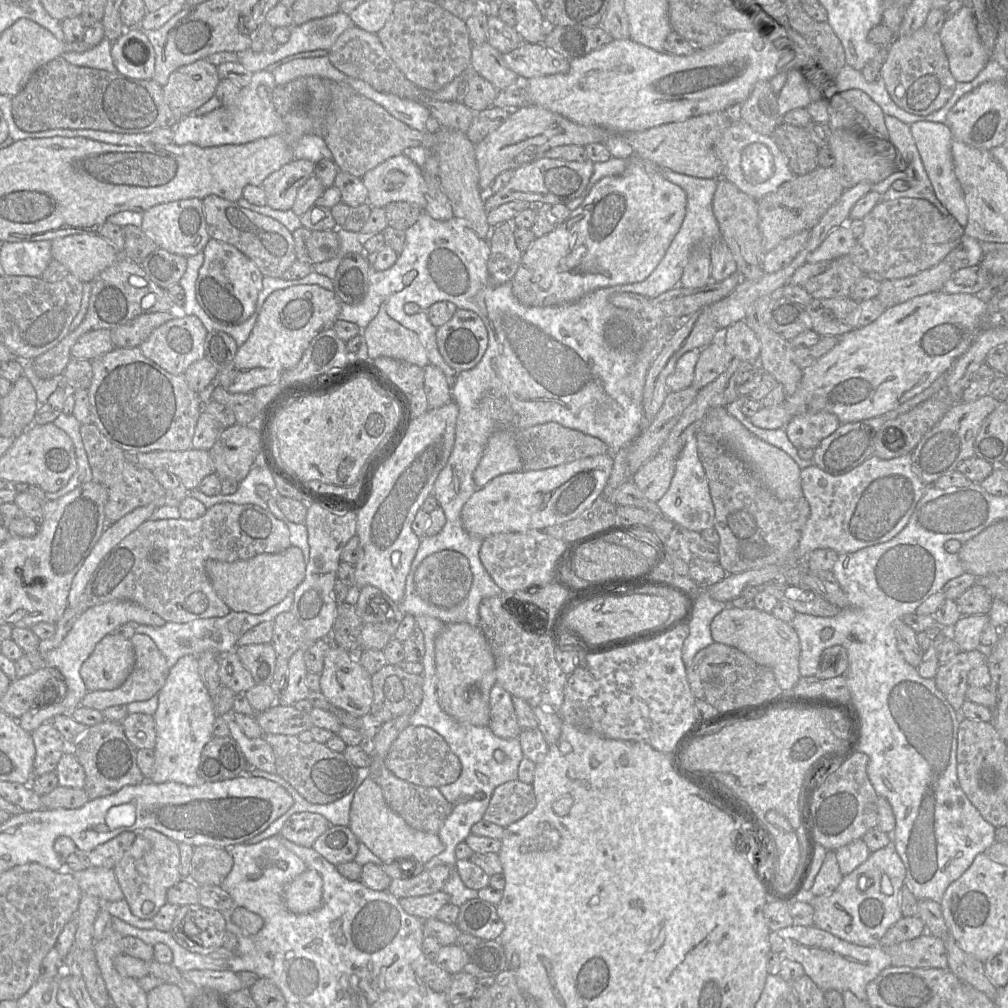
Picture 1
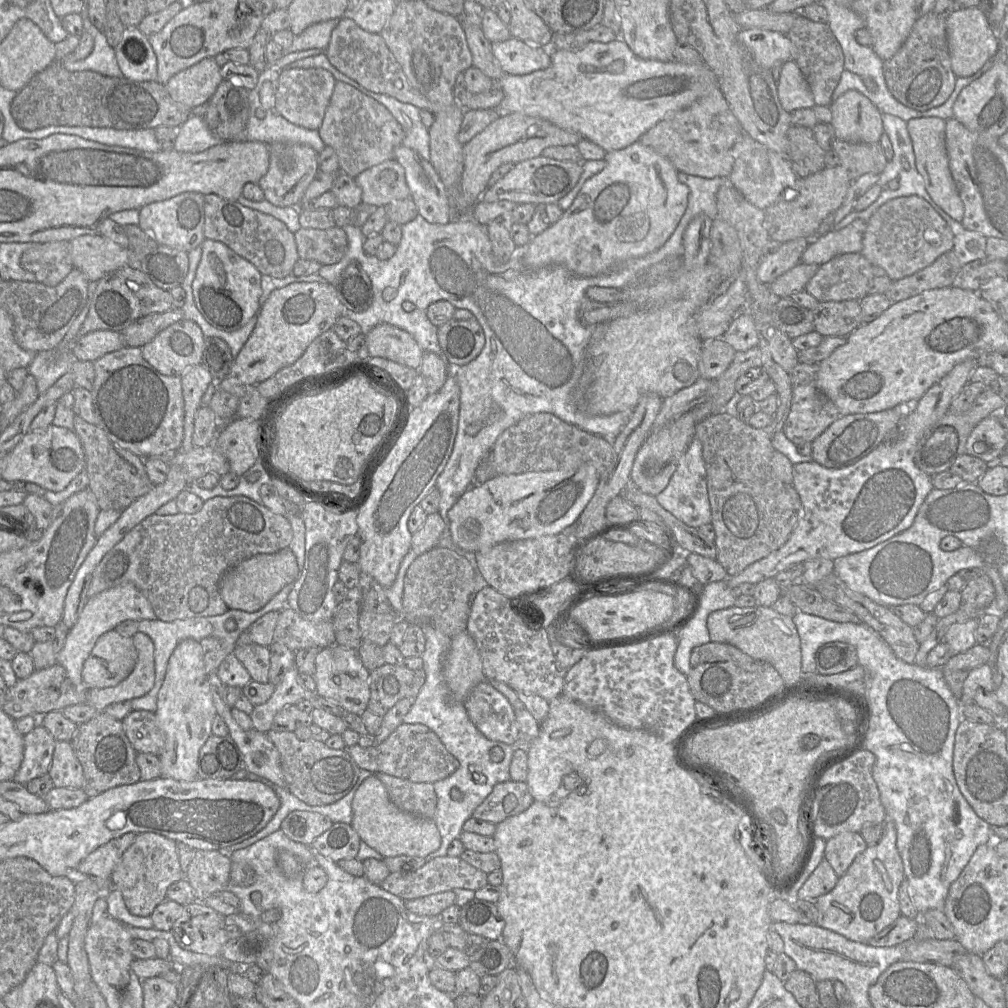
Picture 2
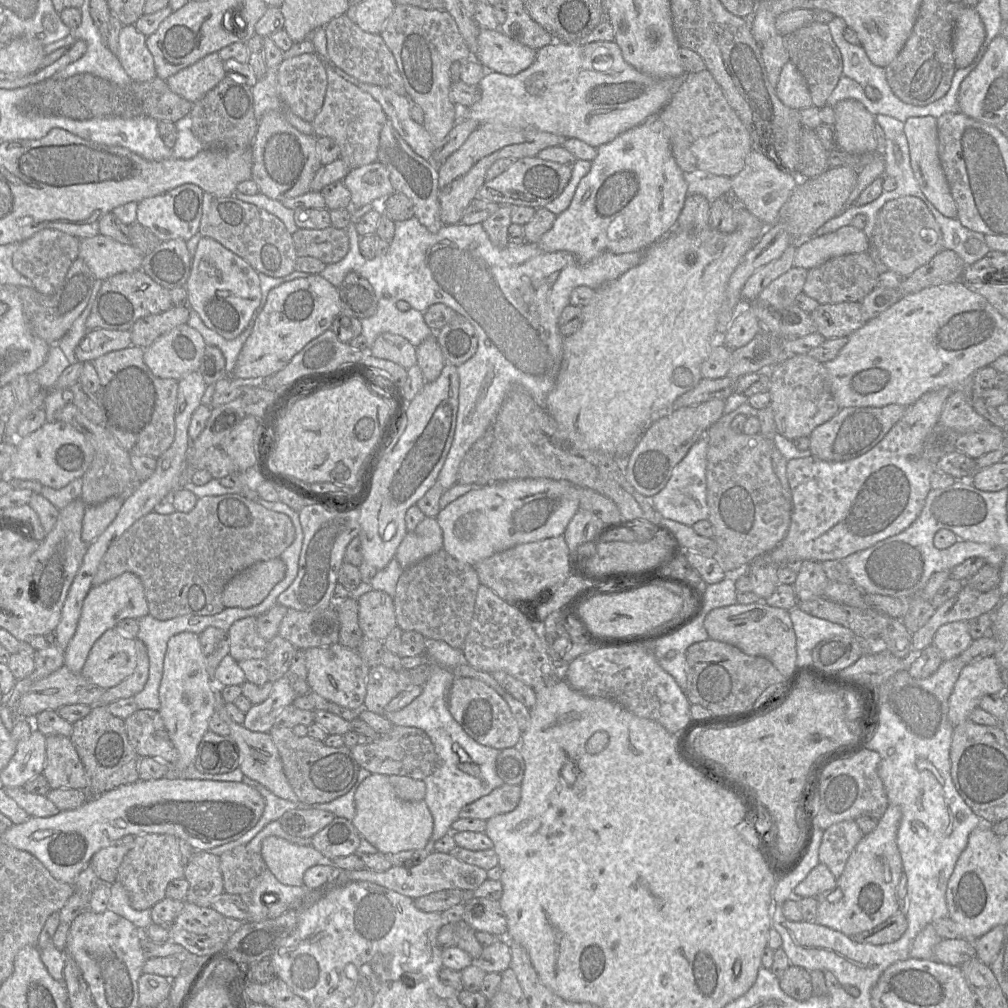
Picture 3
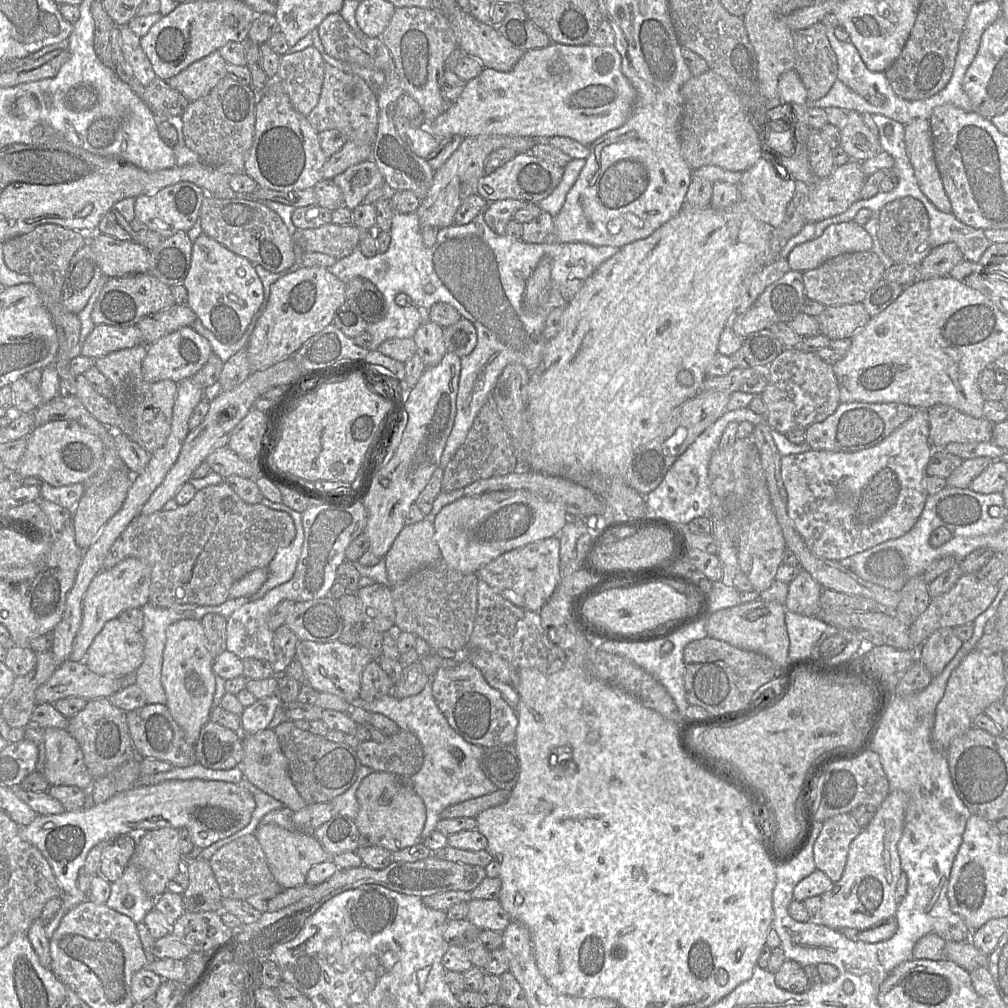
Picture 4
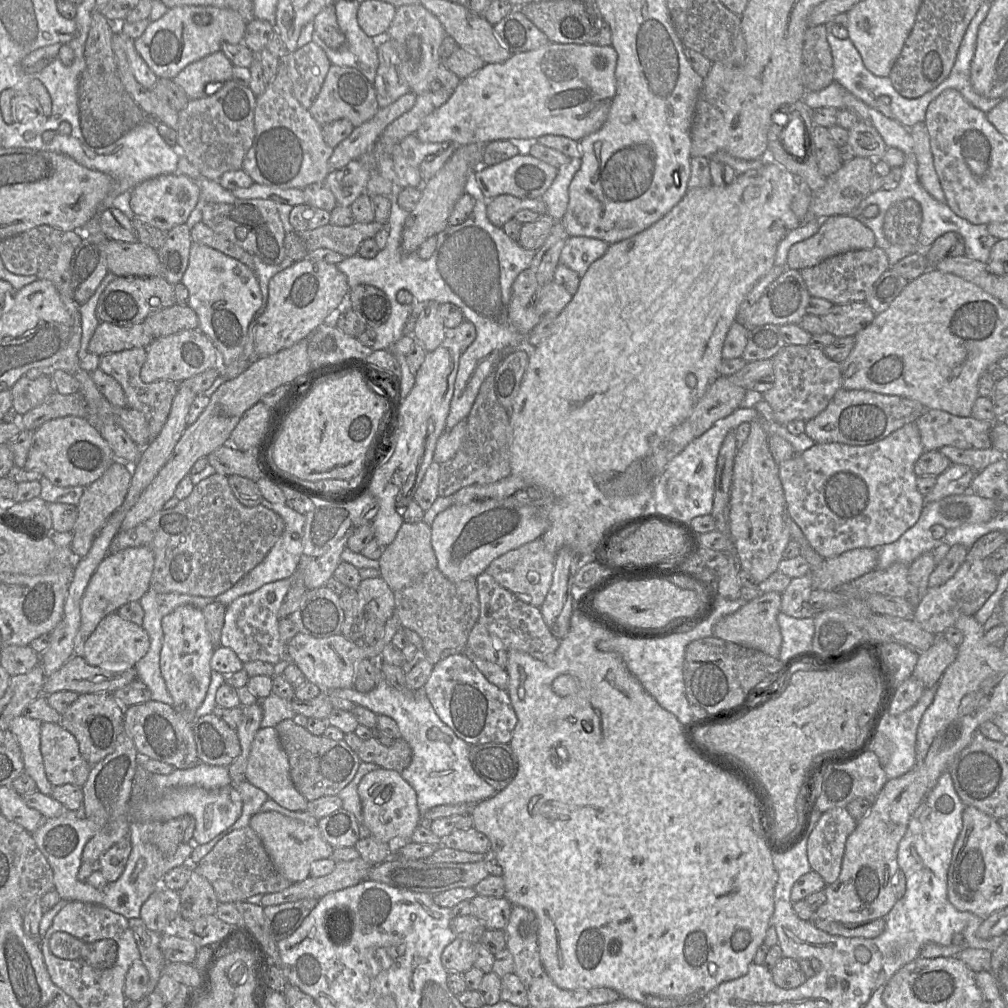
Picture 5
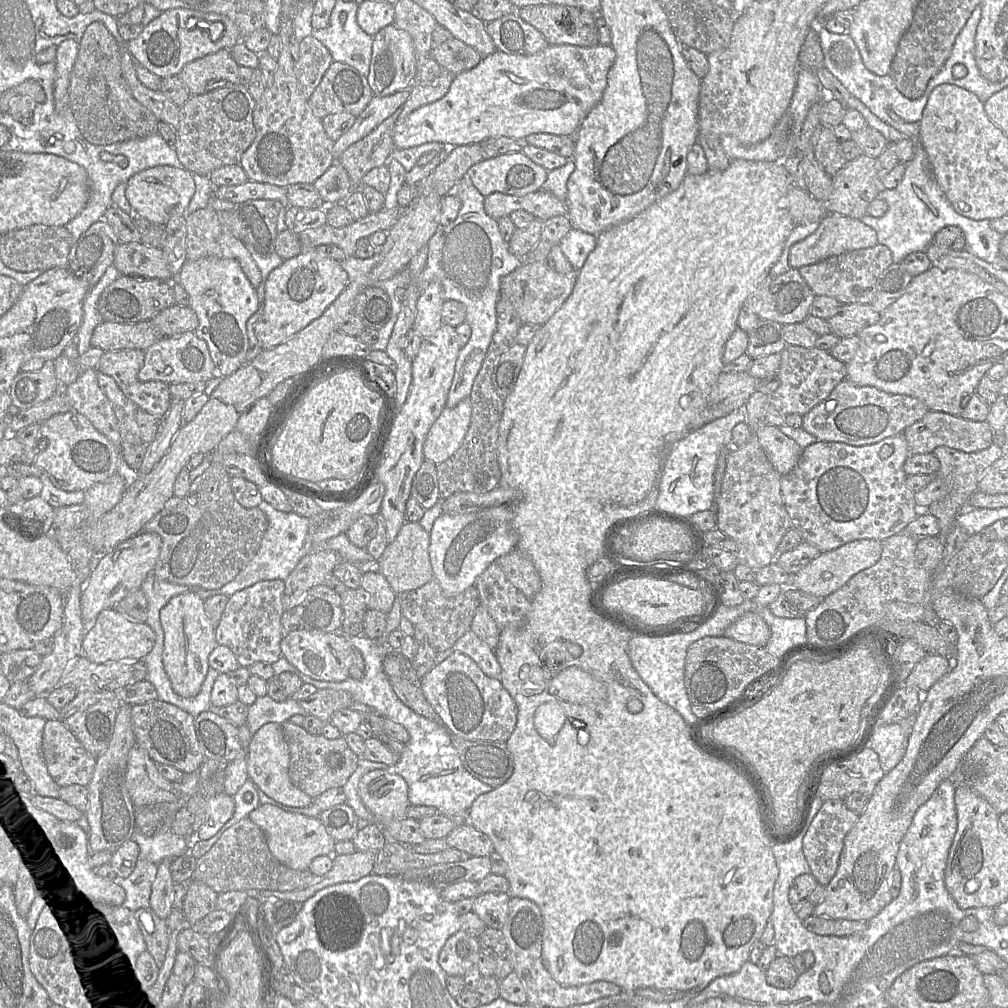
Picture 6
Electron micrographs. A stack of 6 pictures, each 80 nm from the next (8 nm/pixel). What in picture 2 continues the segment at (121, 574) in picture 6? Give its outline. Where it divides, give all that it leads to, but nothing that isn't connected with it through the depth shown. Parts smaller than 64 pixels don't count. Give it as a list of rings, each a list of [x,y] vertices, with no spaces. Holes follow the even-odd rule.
[[[125,584],[105,590],[88,598],[76,623],[69,630],[65,644],[57,654],[57,663],[64,667],[69,679],[75,684],[83,683],[82,668],[89,657],[97,639],[104,633],[115,629],[125,620],[156,620],[151,604],[133,584]]]

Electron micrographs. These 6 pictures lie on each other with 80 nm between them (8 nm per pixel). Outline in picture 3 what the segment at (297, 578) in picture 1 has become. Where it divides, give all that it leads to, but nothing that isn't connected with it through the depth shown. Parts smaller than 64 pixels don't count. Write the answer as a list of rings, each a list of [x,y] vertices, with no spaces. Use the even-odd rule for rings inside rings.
[[[280,557],[253,564],[227,583],[222,595],[224,606],[250,608],[260,604],[284,578],[285,571]]]

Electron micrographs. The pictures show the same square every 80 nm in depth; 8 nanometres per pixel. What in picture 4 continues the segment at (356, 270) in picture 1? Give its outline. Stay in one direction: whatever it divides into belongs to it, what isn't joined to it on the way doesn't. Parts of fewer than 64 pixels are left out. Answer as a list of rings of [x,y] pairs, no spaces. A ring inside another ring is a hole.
[[[359,276],[345,284],[345,307],[366,323],[379,322],[386,314],[386,304],[381,292],[370,280]]]

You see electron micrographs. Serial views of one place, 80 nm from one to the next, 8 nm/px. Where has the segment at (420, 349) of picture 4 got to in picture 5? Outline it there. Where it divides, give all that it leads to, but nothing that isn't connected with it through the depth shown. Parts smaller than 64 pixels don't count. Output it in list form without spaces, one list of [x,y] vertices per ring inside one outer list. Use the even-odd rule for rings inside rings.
[[[435,301],[415,304],[416,324],[412,336],[426,352],[435,350],[447,336],[438,308],[439,303]]]

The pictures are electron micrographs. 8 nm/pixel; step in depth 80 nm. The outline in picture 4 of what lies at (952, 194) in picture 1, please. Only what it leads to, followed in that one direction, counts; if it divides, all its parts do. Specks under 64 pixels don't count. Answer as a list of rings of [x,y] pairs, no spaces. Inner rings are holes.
[[[917,118],[905,125],[905,144],[920,190],[938,210],[952,213],[951,202],[935,162],[928,119]]]

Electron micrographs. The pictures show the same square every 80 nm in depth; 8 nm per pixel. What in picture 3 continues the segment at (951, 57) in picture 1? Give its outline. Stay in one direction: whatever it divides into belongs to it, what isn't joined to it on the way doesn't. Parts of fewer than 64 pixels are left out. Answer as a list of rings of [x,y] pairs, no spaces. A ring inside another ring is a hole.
[[[964,8],[953,32],[952,51],[957,69],[968,67],[986,44],[986,32],[974,8]]]

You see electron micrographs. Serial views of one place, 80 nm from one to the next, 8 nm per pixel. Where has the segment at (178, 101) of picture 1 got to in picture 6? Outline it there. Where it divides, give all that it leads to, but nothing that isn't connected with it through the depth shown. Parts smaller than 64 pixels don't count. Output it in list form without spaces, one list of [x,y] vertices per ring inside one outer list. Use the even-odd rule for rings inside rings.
[[[221,49],[187,63],[177,76],[191,95],[201,95],[216,89],[218,83],[240,83],[239,65],[229,49]]]

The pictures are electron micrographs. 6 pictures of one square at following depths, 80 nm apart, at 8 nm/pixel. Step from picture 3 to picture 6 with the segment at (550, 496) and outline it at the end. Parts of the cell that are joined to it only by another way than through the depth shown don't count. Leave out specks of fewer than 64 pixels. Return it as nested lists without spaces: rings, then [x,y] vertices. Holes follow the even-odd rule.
[[[510,505],[485,508],[480,511],[447,515],[441,514],[434,522],[430,533],[429,557],[433,577],[446,594],[458,594],[474,585],[477,577],[500,556],[517,547],[517,534],[512,528],[513,509]]]

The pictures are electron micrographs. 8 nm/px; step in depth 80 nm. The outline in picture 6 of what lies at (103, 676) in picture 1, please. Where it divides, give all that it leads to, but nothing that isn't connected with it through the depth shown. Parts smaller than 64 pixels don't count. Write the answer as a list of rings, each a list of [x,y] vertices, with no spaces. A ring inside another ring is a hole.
[[[114,608],[102,610],[93,626],[85,633],[81,655],[93,663],[103,664],[117,661],[143,660],[152,650],[155,641],[154,631],[146,622],[135,622],[126,618]]]

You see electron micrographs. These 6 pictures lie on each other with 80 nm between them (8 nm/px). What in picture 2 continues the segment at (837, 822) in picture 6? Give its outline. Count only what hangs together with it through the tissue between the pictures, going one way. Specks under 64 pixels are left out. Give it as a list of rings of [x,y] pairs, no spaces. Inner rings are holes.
[[[842,832],[826,840],[824,857],[838,877],[842,877],[855,857],[867,848],[860,832]]]

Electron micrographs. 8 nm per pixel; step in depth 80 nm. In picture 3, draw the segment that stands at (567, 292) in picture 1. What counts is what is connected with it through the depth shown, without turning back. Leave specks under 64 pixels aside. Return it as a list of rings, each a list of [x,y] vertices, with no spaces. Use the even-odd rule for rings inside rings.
[[[659,114],[653,115],[642,124],[633,127],[617,136],[611,142],[597,148],[597,156],[591,161],[589,172],[580,180],[569,207],[556,216],[553,226],[537,242],[537,245],[546,252],[569,252],[582,262],[589,262],[604,252],[624,254],[630,252],[642,252],[648,246],[666,236],[676,226],[677,219],[684,206],[687,196],[688,184],[683,176],[684,172],[677,165],[670,147],[670,142],[665,134],[663,122]]]

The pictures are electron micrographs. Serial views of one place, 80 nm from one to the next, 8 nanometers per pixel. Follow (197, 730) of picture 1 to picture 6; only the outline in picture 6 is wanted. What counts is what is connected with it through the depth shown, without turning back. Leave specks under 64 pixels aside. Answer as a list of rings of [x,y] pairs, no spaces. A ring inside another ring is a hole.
[[[194,592],[174,596],[160,610],[160,623],[164,632],[162,662],[172,688],[184,698],[196,696],[209,669],[208,657],[218,645],[215,628],[205,613],[204,601]]]

